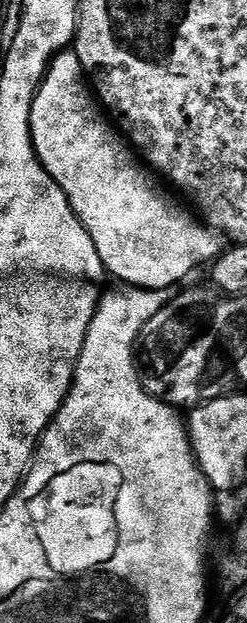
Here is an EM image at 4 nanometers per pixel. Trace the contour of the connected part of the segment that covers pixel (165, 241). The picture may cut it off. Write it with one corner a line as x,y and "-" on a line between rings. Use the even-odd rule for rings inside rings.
66,49
61,54
53,58
48,71
45,73
41,85
37,89
37,96
33,99
33,108
31,109
31,133
33,134
33,148
39,157
39,161
43,165
43,169
47,169
47,173
51,173
51,177
59,185
59,189
63,189
63,193
67,193
67,201
71,205
71,209
79,217
79,221
87,229
87,233
91,233
91,241
95,241
95,249
99,253
99,257
103,261
106,272
110,276
113,275
122,284
130,287
145,287
149,291
163,291
166,289
176,288
176,283
181,283
196,267
212,264
214,260
222,254
223,244
222,236
216,231
210,229
188,206
180,207
163,188
157,187
158,180
155,178
154,172
139,158
138,152
123,138
122,132
111,122
110,116
103,110
100,102
95,98
94,92
91,90
90,84
85,77
85,70
79,61
76,50

